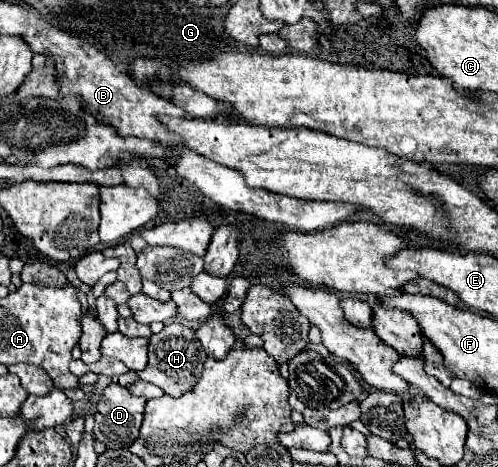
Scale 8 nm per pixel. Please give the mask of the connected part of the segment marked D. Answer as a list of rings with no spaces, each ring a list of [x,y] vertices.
[[[111,383],[97,405],[93,433],[97,441],[103,441],[111,449],[129,447],[137,435],[143,421],[145,399],[139,399]]]

